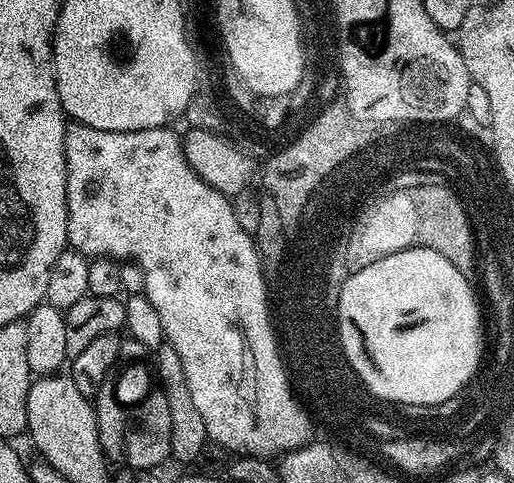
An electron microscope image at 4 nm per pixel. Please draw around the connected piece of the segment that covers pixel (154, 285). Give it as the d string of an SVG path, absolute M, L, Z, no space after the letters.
M70 123L65 130L65 161L67 162L67 234L69 235L68 247L74 252L82 252L90 258L110 257L118 262L134 260L141 267L145 275L145 288L143 294L148 297L151 306L159 310L159 322L163 322L165 340L168 347L179 354L183 362L183 370L187 374L187 390L191 390L191 399L203 417L203 426L207 426L207 434L212 443L226 448L237 456L260 456L262 458L280 458L287 452L294 452L305 444L306 416L297 412L297 404L289 400L289 388L285 388L285 376L281 376L281 364L277 364L277 352L273 352L273 336L269 336L269 324L265 324L265 296L261 296L261 272L263 262L223 262L219 268L217 262L217 248L213 248L213 214L209 216L209 204L221 204L217 198L217 191L203 178L191 170L185 161L185 149L180 135L172 132L172 127L152 128L151 130L135 130L134 132L104 132L95 130L86 124Z

